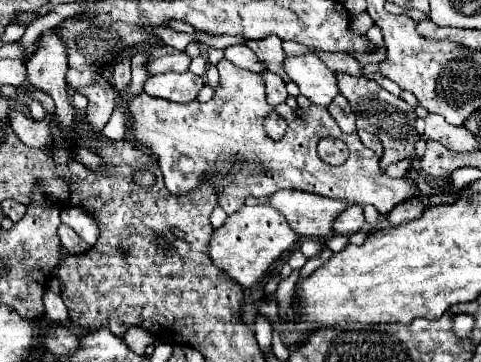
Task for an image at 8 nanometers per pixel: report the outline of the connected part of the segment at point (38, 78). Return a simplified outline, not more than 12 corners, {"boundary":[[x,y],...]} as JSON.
{"boundary":[[55,28],[41,34],[27,78],[55,100],[55,118],[69,130],[67,46]]}

